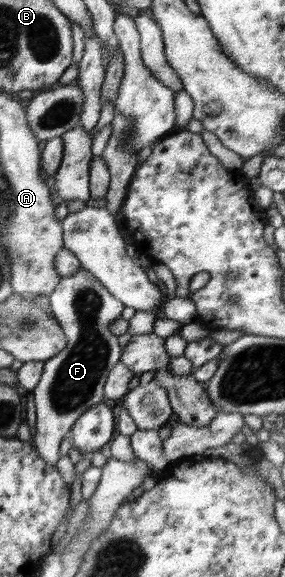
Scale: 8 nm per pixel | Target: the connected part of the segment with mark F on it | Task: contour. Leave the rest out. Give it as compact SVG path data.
M82 266L76 273L63 276L48 299L58 324L64 329L68 344L62 353L45 362L41 380L31 391L34 393L37 416L36 435L30 441L38 456L46 464L55 466L61 457L59 448L62 439L69 438L74 424L87 411L102 403L107 377L119 363L122 353L118 336L108 330L108 325L122 316L125 306Z

